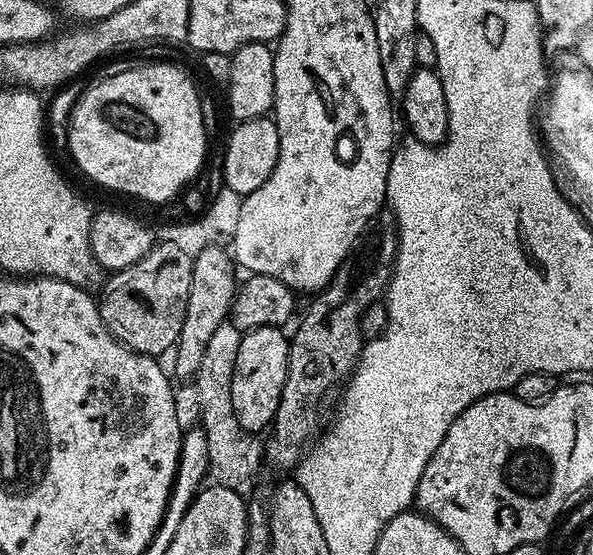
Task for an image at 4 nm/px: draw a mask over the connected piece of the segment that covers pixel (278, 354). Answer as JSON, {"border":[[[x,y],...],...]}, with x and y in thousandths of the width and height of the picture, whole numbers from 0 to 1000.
{"border":[[[449,586],[415,595],[403,609],[391,679],[393,741],[400,762],[423,784],[442,782],[442,773],[445,778],[462,759],[474,705],[481,697],[491,623],[486,602],[477,598],[476,591],[462,593]]]}

